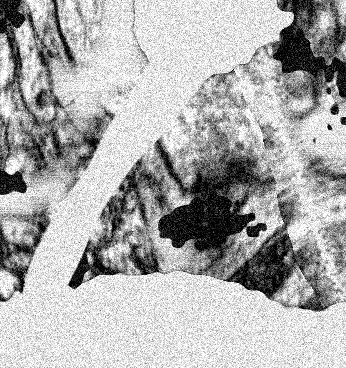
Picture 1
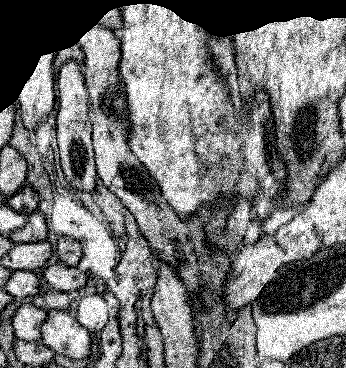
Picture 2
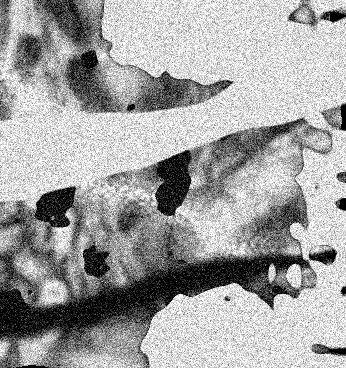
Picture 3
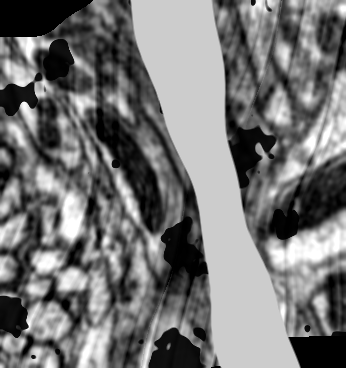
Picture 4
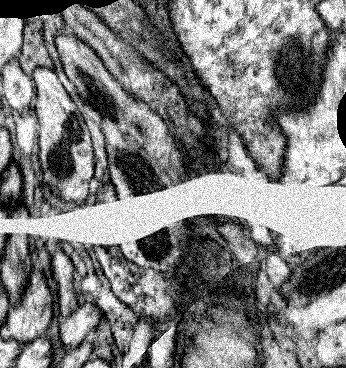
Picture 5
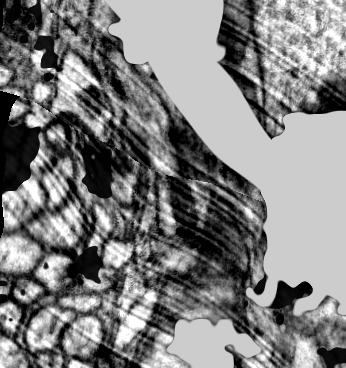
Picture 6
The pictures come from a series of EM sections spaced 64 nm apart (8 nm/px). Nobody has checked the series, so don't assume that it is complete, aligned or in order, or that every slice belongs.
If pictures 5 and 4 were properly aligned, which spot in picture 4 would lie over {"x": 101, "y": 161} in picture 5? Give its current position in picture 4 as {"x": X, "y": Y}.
{"x": 88, "y": 133}

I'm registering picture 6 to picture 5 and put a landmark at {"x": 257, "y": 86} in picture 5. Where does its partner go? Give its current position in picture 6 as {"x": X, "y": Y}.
{"x": 302, "y": 90}

